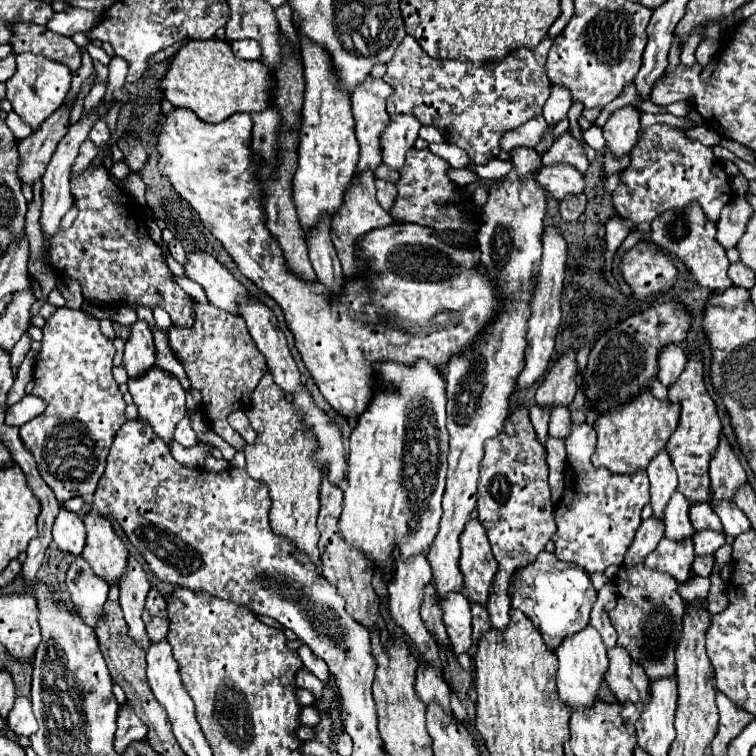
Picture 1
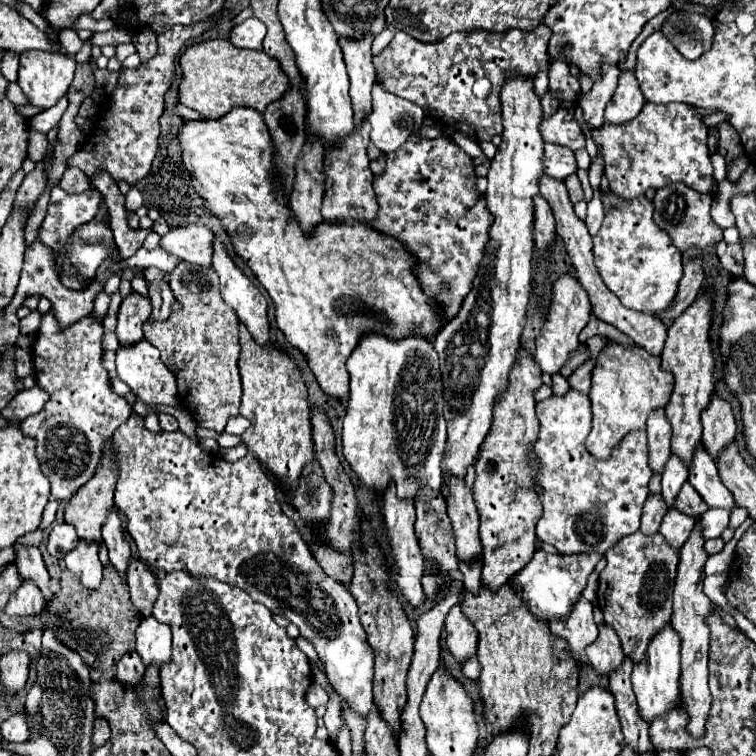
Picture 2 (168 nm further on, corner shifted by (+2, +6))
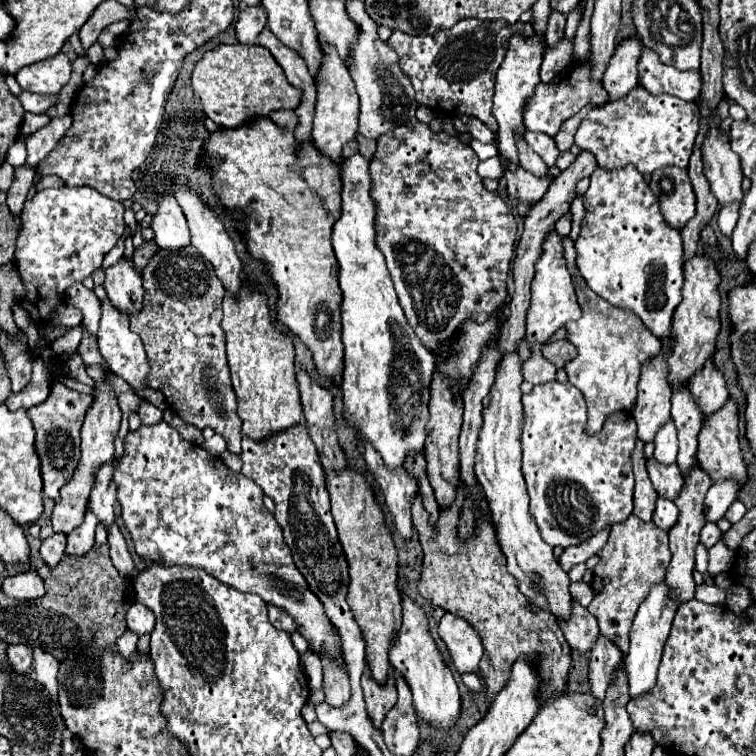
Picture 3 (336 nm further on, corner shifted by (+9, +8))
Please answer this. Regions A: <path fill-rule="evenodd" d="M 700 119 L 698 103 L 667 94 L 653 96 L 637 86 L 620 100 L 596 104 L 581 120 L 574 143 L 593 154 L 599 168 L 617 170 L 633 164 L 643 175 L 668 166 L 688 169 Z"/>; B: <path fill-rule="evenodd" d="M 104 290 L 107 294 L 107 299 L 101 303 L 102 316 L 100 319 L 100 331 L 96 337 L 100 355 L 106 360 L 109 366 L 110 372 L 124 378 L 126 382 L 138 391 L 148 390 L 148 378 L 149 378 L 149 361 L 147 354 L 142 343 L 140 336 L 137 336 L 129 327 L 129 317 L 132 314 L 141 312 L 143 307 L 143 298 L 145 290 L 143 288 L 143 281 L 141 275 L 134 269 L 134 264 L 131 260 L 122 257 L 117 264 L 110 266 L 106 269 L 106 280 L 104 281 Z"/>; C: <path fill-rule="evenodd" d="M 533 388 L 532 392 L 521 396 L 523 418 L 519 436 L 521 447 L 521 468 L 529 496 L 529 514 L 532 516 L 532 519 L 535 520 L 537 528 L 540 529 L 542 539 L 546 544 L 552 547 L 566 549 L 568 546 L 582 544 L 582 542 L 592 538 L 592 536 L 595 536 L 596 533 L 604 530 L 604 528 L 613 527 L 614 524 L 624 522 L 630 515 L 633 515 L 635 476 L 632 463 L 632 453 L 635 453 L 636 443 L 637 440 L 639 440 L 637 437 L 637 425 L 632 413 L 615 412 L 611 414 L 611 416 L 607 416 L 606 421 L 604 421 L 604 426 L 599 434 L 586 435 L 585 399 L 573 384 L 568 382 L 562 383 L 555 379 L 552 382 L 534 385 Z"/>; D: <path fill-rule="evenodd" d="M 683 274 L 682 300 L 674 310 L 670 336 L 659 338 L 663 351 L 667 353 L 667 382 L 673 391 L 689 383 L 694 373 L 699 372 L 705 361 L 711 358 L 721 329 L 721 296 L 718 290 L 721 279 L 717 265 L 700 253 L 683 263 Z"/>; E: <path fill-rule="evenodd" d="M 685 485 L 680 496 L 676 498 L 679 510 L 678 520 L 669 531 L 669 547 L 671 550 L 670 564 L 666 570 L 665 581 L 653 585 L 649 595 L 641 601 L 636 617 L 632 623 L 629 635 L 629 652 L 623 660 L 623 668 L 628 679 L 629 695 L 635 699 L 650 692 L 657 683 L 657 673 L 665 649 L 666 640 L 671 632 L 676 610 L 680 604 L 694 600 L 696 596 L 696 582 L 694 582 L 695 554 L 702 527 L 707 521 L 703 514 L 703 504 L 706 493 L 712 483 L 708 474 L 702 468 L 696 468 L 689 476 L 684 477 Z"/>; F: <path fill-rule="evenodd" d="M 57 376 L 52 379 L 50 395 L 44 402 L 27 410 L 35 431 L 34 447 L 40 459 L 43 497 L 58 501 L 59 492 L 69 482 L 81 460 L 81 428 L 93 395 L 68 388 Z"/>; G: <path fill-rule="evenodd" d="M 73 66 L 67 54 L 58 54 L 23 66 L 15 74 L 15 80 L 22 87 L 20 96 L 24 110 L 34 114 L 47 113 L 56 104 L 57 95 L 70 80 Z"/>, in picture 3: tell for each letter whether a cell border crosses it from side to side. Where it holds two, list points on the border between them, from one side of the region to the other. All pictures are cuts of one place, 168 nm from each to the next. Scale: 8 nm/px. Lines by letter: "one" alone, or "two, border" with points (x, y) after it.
A: one
B: two, border (107, 298), (114, 307), (129, 316)
C: one
D: one
E: two, border (665, 581), (664, 583), (668, 588), (670, 598), (678, 605)
F: one
G: two, border (23, 91), (26, 90), (43, 95), (56, 95)

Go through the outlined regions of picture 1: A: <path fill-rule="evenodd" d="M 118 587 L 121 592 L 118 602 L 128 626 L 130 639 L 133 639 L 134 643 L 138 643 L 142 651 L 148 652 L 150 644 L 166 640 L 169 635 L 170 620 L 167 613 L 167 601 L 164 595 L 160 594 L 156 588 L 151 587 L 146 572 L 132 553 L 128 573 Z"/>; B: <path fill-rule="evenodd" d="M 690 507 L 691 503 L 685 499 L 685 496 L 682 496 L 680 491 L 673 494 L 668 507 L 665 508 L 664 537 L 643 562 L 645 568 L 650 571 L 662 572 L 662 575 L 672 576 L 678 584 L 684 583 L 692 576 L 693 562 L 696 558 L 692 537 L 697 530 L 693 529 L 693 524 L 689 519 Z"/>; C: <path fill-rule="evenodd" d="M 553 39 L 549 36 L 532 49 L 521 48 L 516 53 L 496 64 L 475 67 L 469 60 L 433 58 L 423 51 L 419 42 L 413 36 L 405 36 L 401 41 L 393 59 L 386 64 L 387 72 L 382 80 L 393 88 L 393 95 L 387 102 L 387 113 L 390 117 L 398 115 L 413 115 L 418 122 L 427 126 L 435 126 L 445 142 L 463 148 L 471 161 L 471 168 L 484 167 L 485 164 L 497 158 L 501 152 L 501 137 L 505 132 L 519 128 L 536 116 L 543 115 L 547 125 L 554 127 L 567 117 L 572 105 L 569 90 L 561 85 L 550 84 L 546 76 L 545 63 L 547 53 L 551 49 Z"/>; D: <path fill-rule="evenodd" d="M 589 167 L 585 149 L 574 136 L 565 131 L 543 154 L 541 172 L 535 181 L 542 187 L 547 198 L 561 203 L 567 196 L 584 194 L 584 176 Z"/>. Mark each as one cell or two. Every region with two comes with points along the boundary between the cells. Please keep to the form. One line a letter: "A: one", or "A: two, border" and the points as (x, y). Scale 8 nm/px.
A: two, border (151, 587), (145, 598), (141, 616), (144, 621), (145, 631), (152, 642)
B: two, border (664, 538), (678, 541), (691, 538)
C: two, border (551, 84), (550, 93), (542, 107), (542, 114)
D: two, border (542, 166), (567, 163), (583, 176)

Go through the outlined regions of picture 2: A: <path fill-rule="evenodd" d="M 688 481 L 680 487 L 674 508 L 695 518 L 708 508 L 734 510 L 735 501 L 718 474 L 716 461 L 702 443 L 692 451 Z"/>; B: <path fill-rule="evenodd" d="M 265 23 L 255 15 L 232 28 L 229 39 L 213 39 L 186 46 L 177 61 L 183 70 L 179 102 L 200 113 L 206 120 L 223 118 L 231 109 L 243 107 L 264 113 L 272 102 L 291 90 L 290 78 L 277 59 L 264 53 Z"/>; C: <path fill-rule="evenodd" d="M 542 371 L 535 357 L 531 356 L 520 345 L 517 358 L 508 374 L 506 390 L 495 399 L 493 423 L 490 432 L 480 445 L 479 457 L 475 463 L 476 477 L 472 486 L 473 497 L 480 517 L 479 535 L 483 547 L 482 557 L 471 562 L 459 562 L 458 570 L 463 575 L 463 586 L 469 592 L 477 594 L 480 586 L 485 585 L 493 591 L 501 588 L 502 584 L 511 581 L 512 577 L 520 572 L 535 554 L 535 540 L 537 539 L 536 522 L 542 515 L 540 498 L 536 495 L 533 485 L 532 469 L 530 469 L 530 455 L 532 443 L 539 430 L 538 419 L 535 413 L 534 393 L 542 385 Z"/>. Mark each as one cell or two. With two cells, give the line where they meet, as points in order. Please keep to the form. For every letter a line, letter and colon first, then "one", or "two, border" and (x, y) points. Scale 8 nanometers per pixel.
A: two, border (688, 480), (690, 485), (710, 507)
B: two, border (227, 40), (236, 47), (261, 49)
C: two, border (482, 557), (480, 575), (482, 584)

